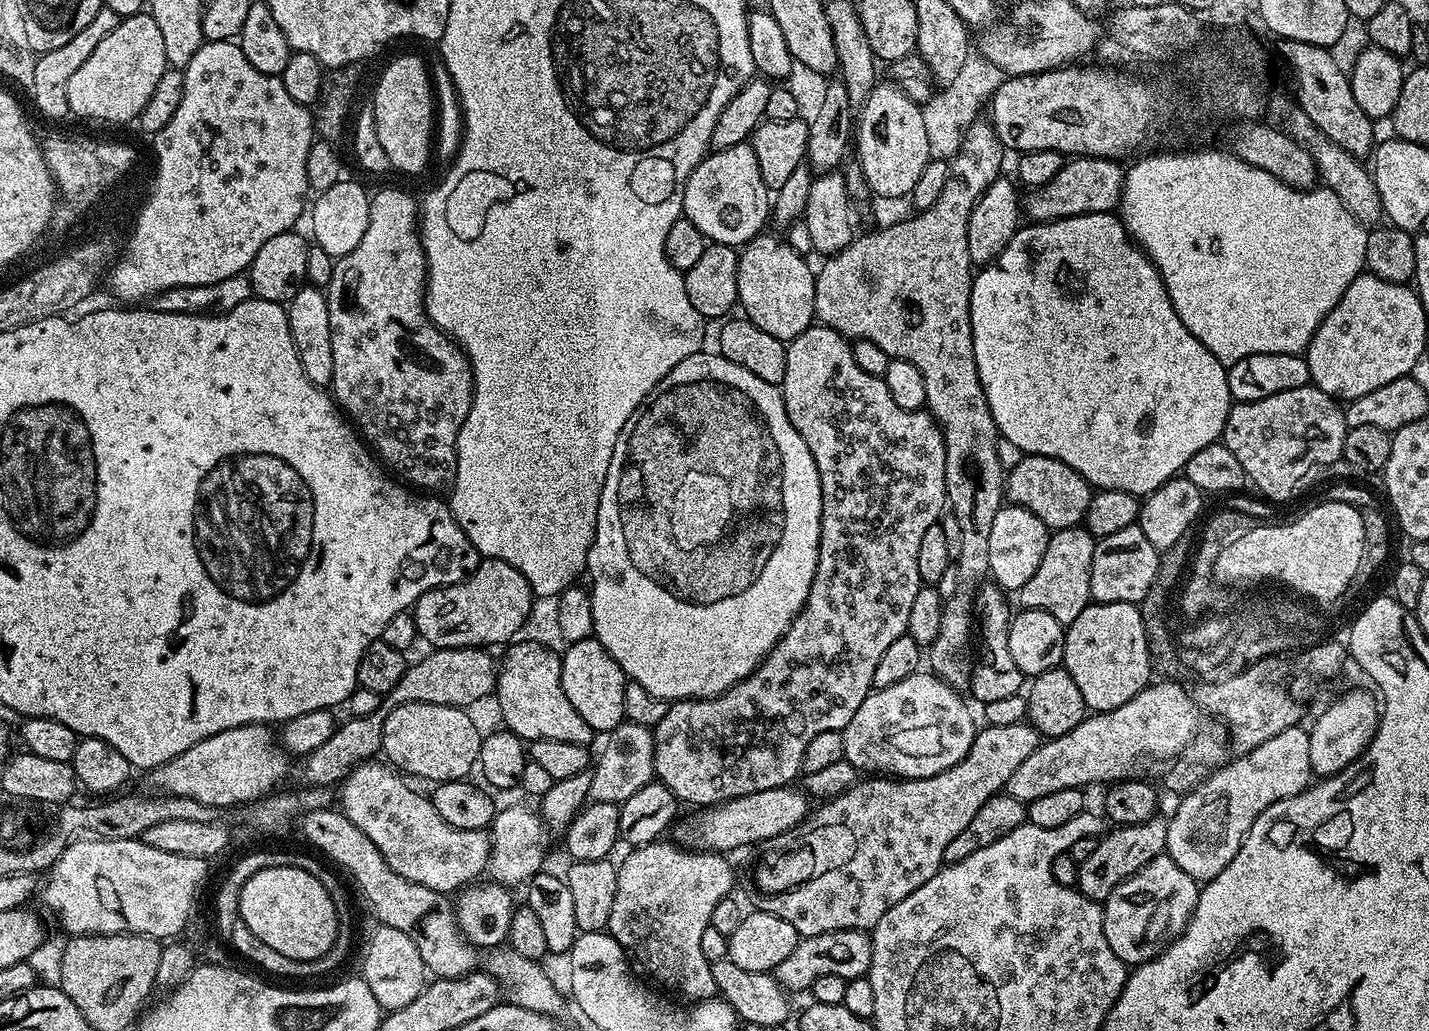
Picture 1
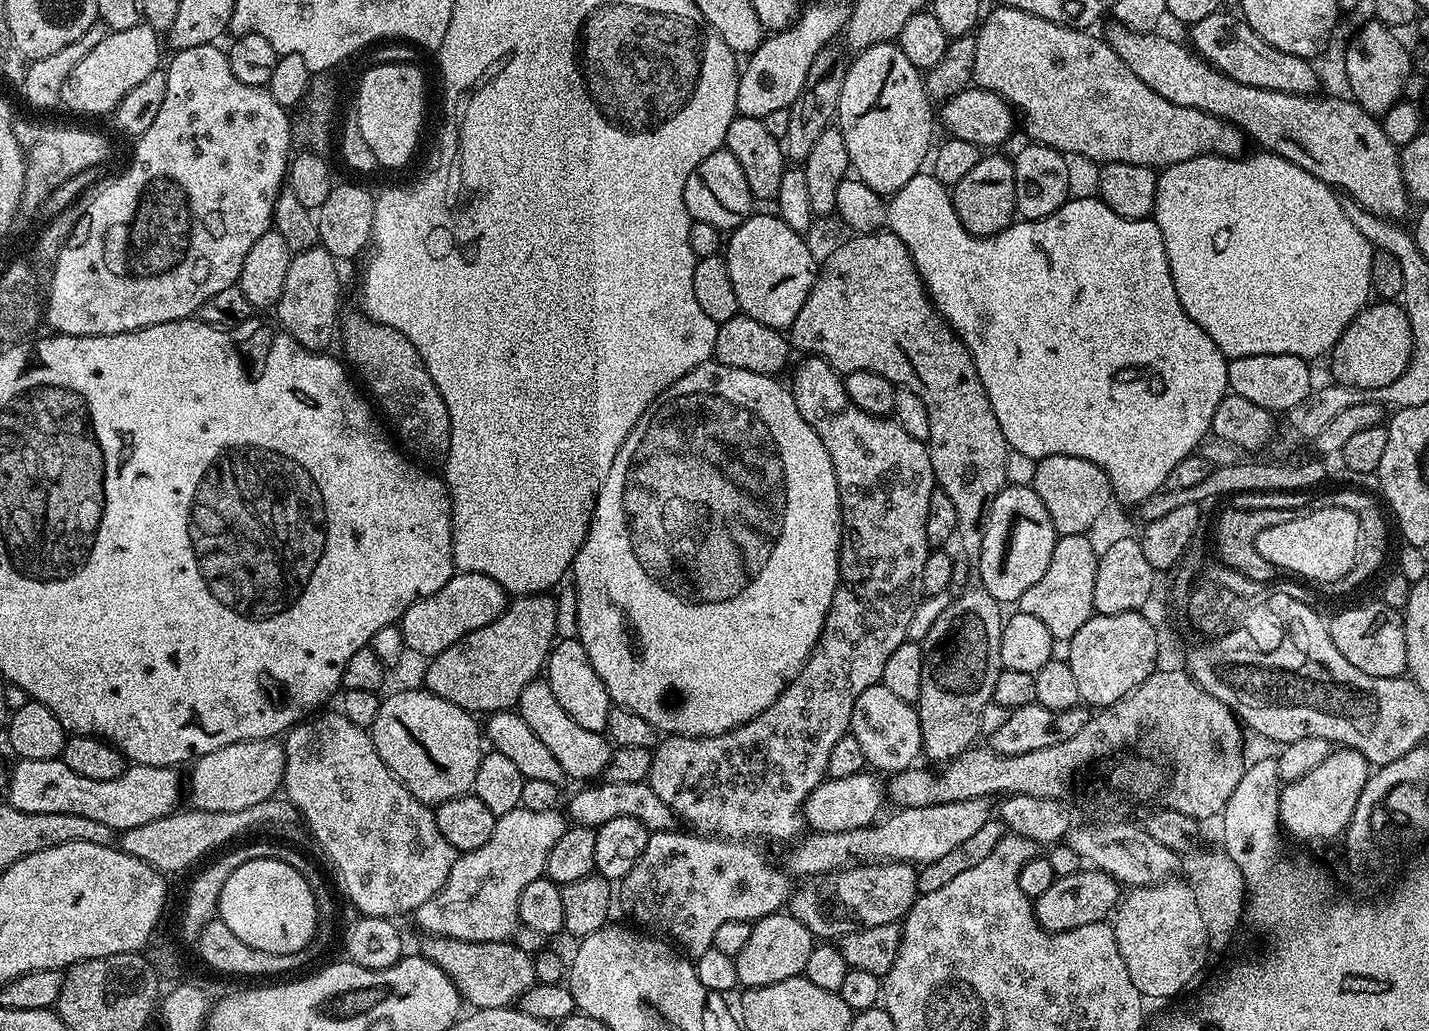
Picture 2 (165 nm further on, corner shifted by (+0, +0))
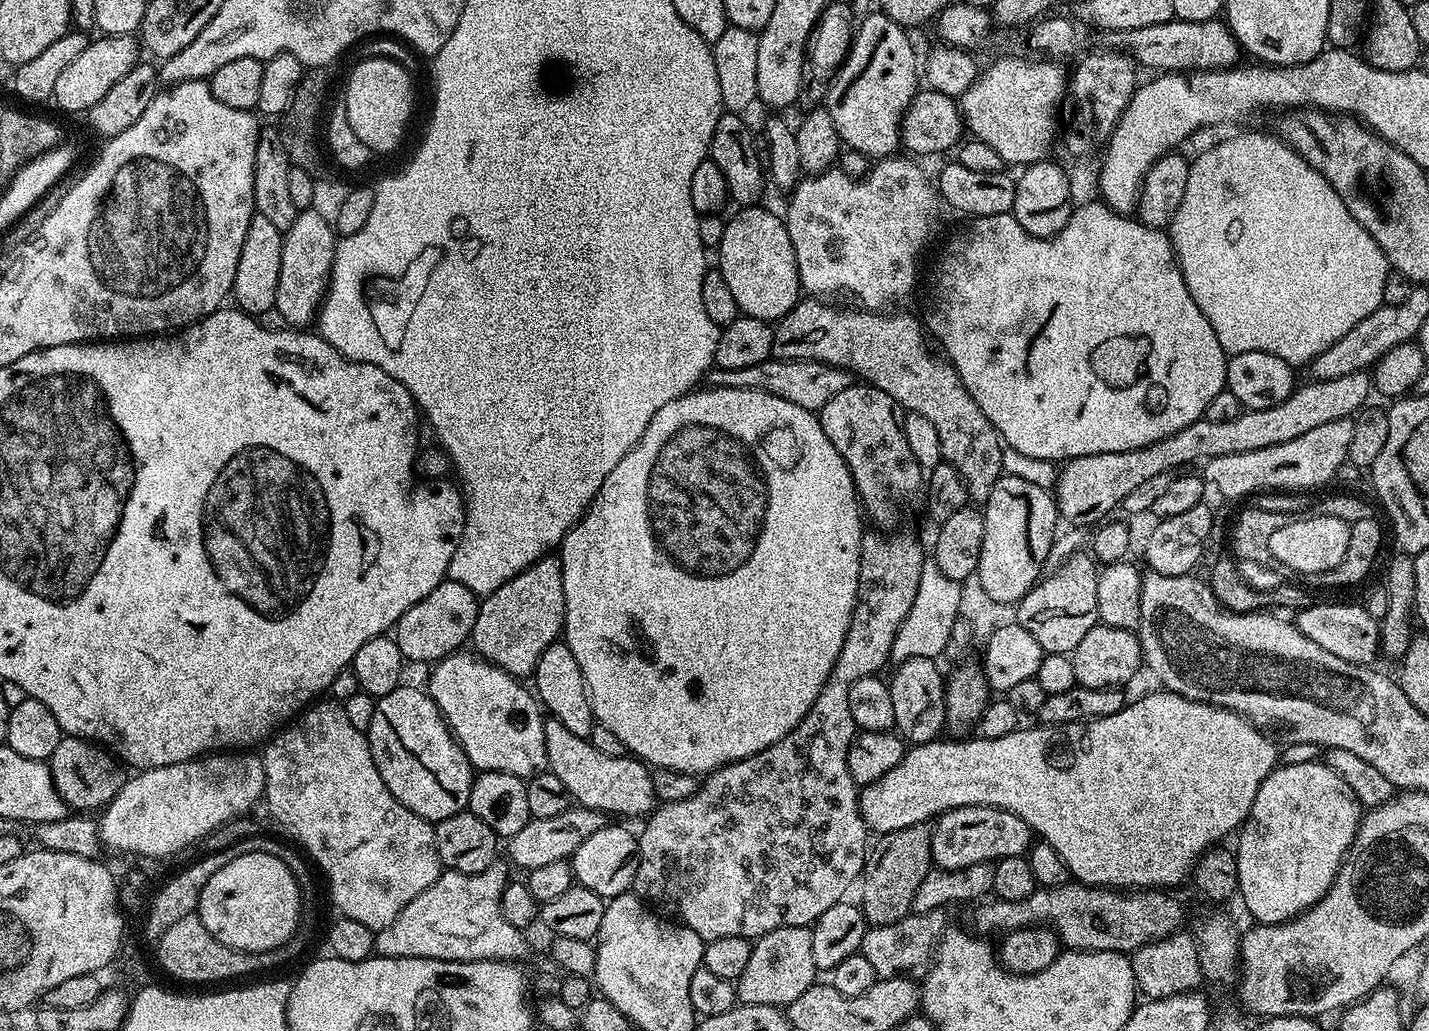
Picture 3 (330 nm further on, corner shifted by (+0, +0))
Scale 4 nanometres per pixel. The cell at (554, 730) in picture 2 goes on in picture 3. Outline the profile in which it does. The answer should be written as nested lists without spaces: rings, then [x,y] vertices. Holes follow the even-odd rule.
[[[548,718],[544,722],[546,736],[547,771],[558,774],[558,779],[566,786],[573,801],[579,807],[593,808],[616,816],[640,816],[644,818],[653,811],[657,803],[652,772],[649,765],[636,759],[631,754],[622,758],[610,758],[610,754],[602,754],[594,750],[587,738],[578,734],[570,734],[562,722]]]

